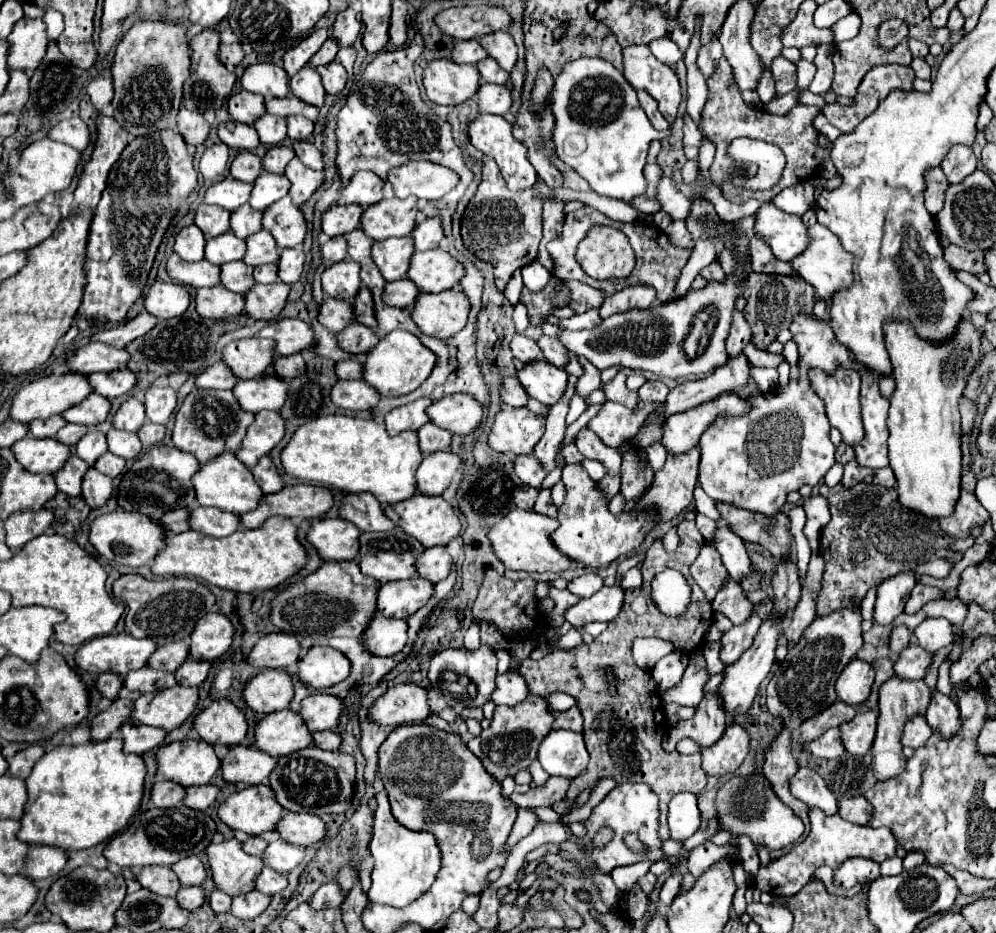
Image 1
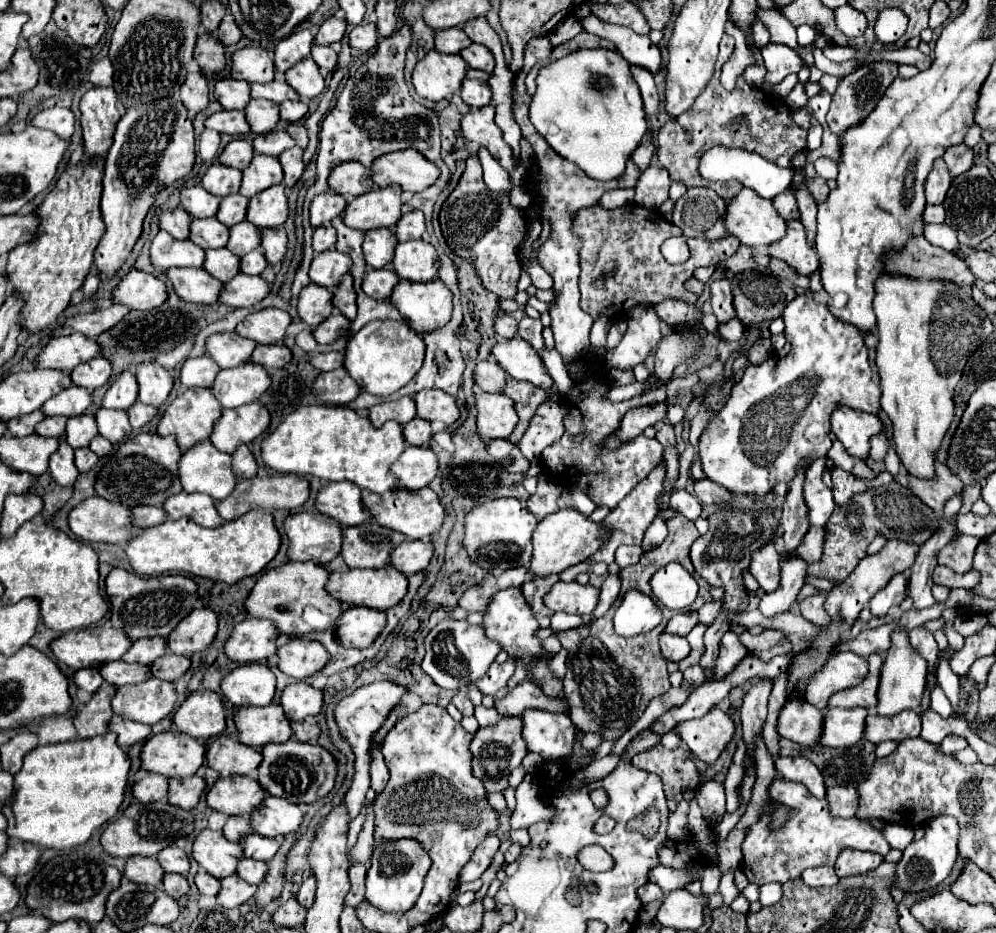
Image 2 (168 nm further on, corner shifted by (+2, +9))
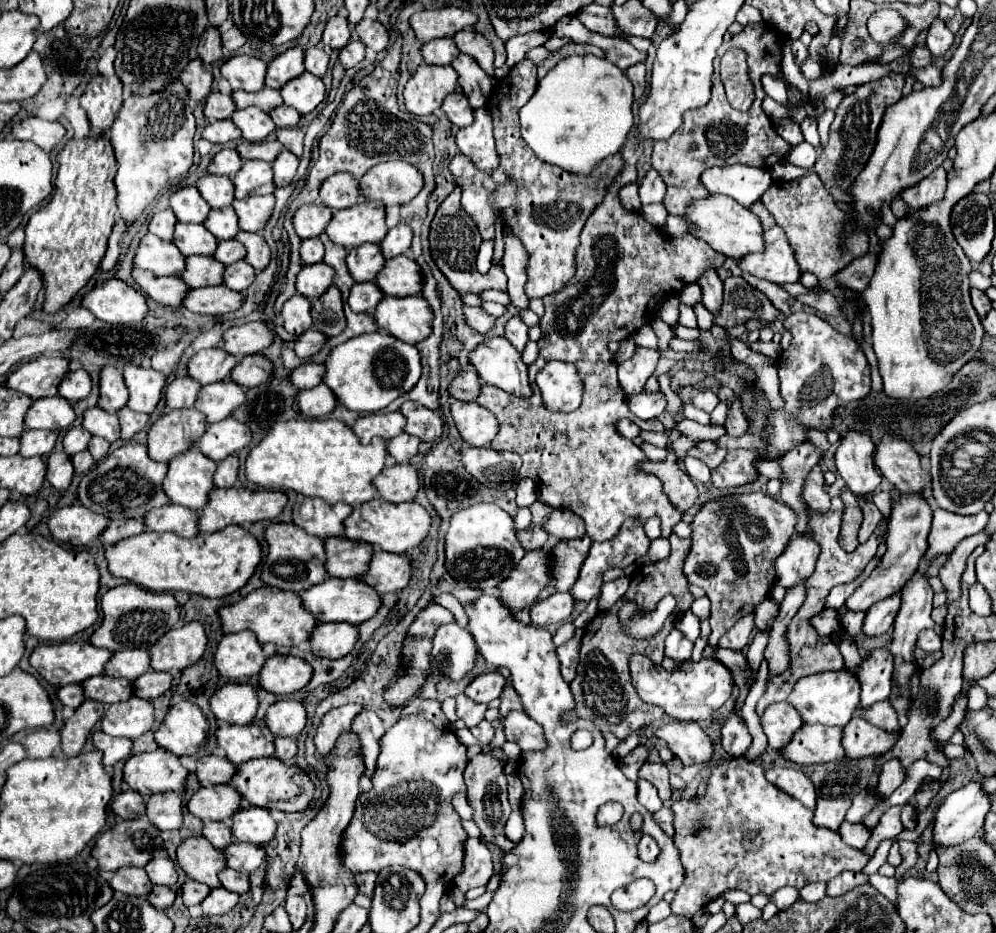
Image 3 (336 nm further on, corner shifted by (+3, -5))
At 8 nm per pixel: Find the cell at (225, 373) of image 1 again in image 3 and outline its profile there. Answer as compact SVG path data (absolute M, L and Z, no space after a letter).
M183 375L183 377L175 377L165 393L167 399L167 407L169 409L183 409L183 407L193 407L193 403L197 401L197 395L201 391L201 383L197 383L193 377Z

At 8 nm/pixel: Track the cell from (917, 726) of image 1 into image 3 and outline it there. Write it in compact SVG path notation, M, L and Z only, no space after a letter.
M855 713L855 717L843 729L845 755L849 759L885 755L885 751L897 743L897 737L899 735L893 735L893 731L881 731L879 727L865 723L865 719Z

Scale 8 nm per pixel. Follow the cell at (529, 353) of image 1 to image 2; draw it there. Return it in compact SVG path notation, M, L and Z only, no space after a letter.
M498 313L496 321L494 321L494 331L496 331L496 335L500 335L502 339L510 339L510 337L516 335L514 329L516 329L516 321L514 321L508 313Z

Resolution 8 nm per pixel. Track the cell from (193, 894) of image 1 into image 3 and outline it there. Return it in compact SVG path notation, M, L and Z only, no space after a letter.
M153 887L149 893L149 903L157 909L169 909L177 897L177 891L173 887Z

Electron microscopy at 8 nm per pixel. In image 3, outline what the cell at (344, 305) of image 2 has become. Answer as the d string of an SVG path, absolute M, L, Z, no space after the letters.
M331 285L325 295L321 295L317 301L313 301L313 327L321 333L325 333L327 337L339 335L341 331L345 331L345 315L343 315L343 301L341 301L341 291Z

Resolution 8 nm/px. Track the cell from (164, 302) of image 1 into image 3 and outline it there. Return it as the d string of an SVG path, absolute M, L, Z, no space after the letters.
M109 279L101 287L89 291L83 297L83 307L97 319L113 325L141 323L141 319L149 315L147 297L121 279Z

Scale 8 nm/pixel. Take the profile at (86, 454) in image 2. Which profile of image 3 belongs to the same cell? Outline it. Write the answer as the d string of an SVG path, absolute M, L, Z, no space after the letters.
M81 451L81 453L73 455L73 457L71 457L71 461L73 461L73 467L75 467L75 473L77 473L77 475L87 473L87 471L95 465L93 457L89 455L89 451Z

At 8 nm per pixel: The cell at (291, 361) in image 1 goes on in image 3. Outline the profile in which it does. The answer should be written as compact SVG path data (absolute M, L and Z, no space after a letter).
M249 355L231 371L231 379L243 387L257 387L269 375L273 375L273 363L265 355Z

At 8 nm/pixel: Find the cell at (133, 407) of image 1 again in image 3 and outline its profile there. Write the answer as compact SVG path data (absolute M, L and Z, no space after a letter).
M115 367L101 369L101 397L99 407L109 413L117 413L129 401L129 393L125 391L125 383L121 373Z

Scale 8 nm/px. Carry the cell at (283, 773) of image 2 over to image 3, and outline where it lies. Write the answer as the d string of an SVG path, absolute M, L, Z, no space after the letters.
M277 757L253 759L249 763L243 763L241 767L237 767L237 775L233 777L233 781L229 785L235 787L243 795L243 799L247 799L249 805L277 809L277 811L285 811L285 813L305 811L309 807L309 803L313 801L313 793L315 793L315 785L309 779L307 771L303 771L297 765L281 763L281 759L277 759Z

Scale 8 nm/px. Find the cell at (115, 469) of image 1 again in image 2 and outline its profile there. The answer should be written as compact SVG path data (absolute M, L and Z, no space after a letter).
M96 435L92 441L90 441L90 449L98 455L98 457L104 457L112 451L112 443L108 439L104 439L102 435Z

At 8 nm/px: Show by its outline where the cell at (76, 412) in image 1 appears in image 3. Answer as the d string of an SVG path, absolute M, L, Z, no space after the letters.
M61 395L35 399L25 425L29 429L51 429L51 431L67 431L75 421L75 409L67 399Z

